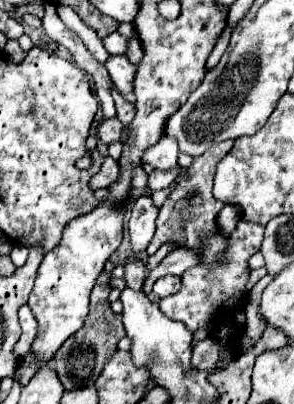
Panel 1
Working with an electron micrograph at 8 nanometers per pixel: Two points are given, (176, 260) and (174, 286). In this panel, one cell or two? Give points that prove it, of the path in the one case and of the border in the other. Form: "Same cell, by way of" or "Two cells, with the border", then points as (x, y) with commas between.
Two cells, with the border (153, 292), (153, 285), (160, 278), (163, 278), (167, 275), (181, 276)

